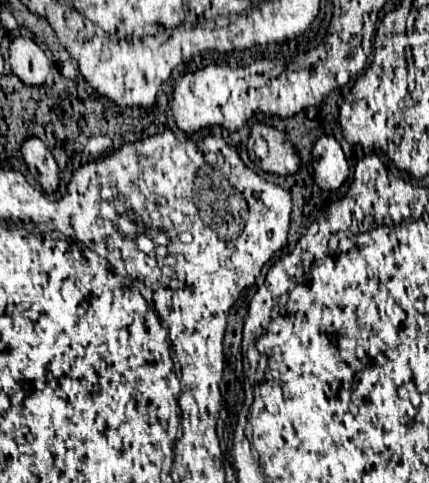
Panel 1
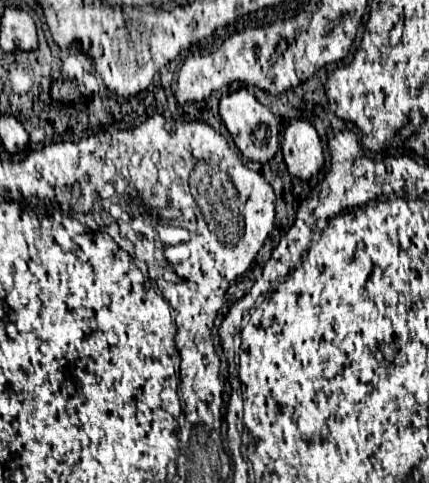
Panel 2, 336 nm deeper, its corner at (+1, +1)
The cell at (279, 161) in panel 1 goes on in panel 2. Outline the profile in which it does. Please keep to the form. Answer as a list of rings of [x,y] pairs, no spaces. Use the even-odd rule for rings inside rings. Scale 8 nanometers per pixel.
[[[245,87],[235,91],[235,93],[221,95],[221,99],[219,99],[219,115],[221,115],[227,131],[231,133],[237,149],[241,151],[241,155],[245,159],[265,163],[277,153],[277,149],[279,149],[279,123],[277,123],[275,115],[271,113],[271,109],[261,105],[255,99],[255,95],[251,91],[247,91]]]

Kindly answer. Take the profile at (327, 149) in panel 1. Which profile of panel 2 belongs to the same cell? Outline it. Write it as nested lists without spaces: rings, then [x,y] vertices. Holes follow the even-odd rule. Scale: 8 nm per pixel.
[[[293,119],[281,143],[287,171],[295,177],[309,179],[323,167],[323,149],[315,127],[309,121]]]

